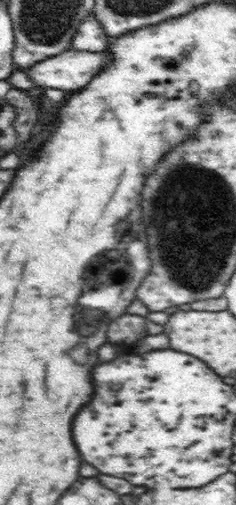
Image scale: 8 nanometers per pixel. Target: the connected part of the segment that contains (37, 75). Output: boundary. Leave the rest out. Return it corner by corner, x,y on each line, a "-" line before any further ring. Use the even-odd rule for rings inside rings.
68,50
25,71
34,86
78,91
112,65
112,53

